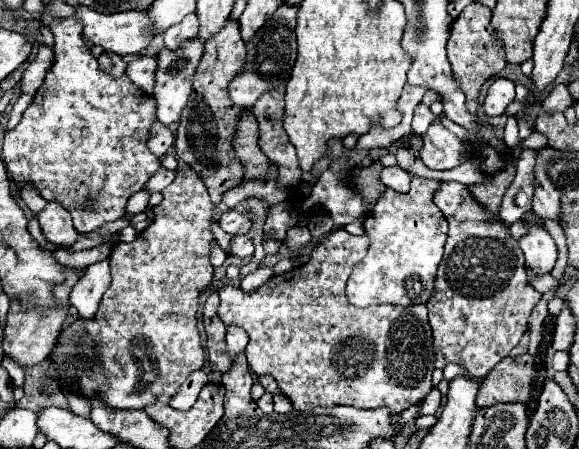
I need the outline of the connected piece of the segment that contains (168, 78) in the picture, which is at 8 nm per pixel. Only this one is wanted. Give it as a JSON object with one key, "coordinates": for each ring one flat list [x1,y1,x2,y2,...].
{"coordinates":[[191,40,191,44,183,44,183,48,179,48,179,52,167,52,165,48,157,54,157,84,155,84,155,100,157,100,157,120,165,126,173,124,179,120,181,110,185,108,191,90,193,90,193,74,197,70,197,64,203,56,203,44,199,44,199,40]]}

